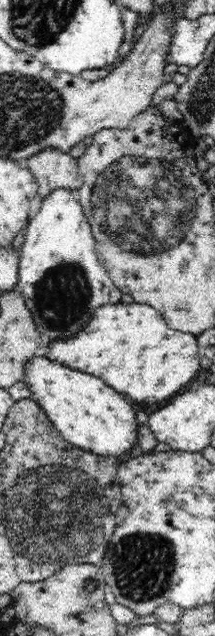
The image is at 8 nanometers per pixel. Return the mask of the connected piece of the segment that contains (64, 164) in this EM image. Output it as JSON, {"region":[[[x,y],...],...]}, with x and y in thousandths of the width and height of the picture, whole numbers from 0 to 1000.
{"region":[[[209,236],[144,248],[88,255],[98,261],[144,267],[177,288],[181,313],[214,311],[265,297],[353,300],[386,291],[358,252],[326,241],[265,236]]]}

